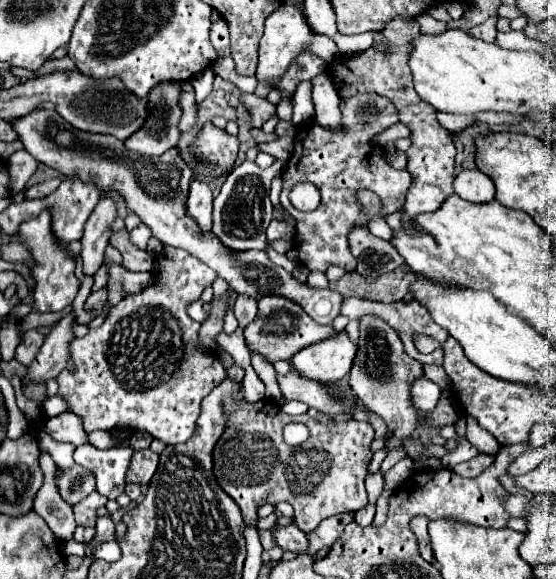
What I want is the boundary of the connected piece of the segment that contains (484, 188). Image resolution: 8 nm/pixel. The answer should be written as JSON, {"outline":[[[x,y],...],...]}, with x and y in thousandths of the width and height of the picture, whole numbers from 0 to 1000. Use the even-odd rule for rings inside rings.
{"outline":[[[860,292],[827,295],[817,309],[817,330],[845,351],[881,351],[892,337],[885,309]]]}

